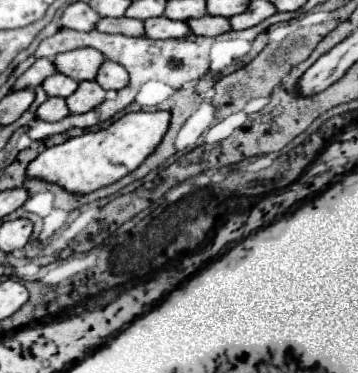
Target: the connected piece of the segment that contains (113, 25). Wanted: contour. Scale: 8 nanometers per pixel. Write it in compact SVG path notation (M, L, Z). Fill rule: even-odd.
M102 18L96 24L98 32L108 32L108 34L124 34L124 36L144 36L144 22L134 20L134 18Z

